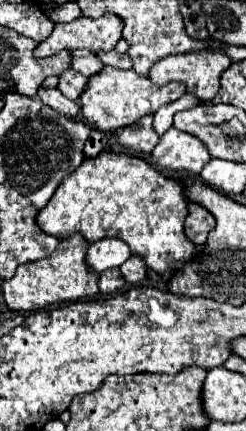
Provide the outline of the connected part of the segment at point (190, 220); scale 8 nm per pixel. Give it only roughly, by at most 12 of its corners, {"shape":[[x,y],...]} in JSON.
{"shape":[[190,203],[184,223],[186,237],[202,245],[214,229],[212,215]]}

